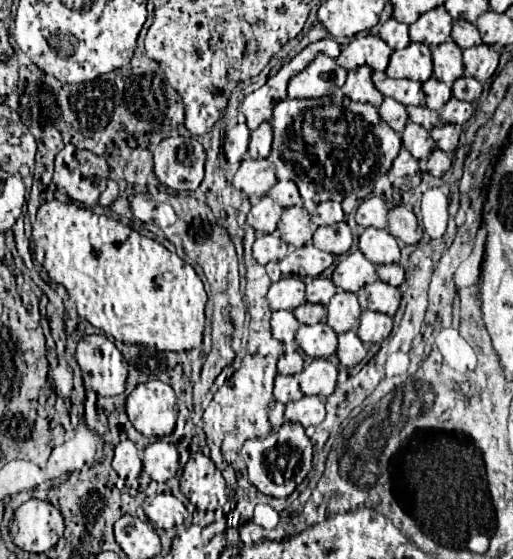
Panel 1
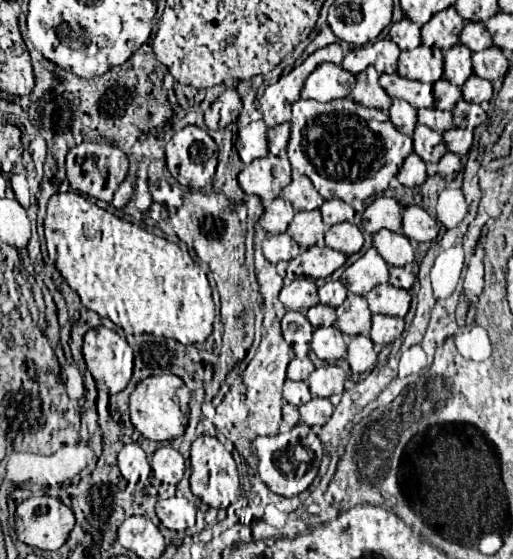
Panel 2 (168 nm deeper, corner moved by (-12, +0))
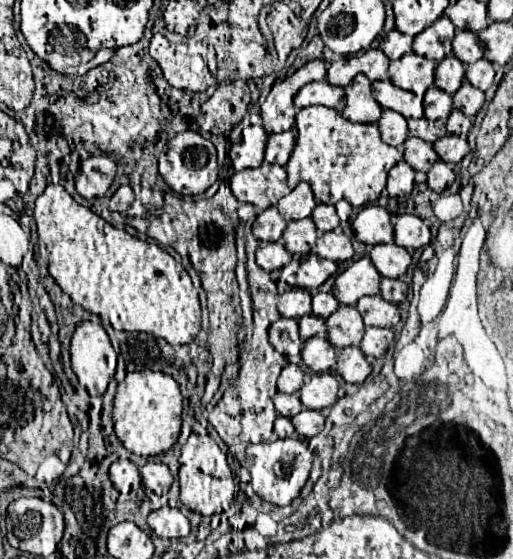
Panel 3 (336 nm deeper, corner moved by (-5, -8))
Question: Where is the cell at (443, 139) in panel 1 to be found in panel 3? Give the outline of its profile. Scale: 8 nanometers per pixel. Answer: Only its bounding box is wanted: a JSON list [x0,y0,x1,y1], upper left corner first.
[433,136,469,164]

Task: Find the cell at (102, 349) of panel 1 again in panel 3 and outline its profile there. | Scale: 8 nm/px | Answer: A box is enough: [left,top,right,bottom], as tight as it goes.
[71,322,117,396]

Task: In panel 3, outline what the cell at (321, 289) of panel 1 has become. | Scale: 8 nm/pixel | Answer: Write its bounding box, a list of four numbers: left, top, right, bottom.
[313,292,339,318]

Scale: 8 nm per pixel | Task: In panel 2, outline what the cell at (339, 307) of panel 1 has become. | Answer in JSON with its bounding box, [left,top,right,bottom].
[336,294,372,336]

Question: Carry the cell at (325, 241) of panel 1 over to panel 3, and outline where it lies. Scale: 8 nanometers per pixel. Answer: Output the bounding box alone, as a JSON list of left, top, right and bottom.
[315,228,353,262]

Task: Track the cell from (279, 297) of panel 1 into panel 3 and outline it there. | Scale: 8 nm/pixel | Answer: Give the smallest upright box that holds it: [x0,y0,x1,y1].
[279,288,311,318]

